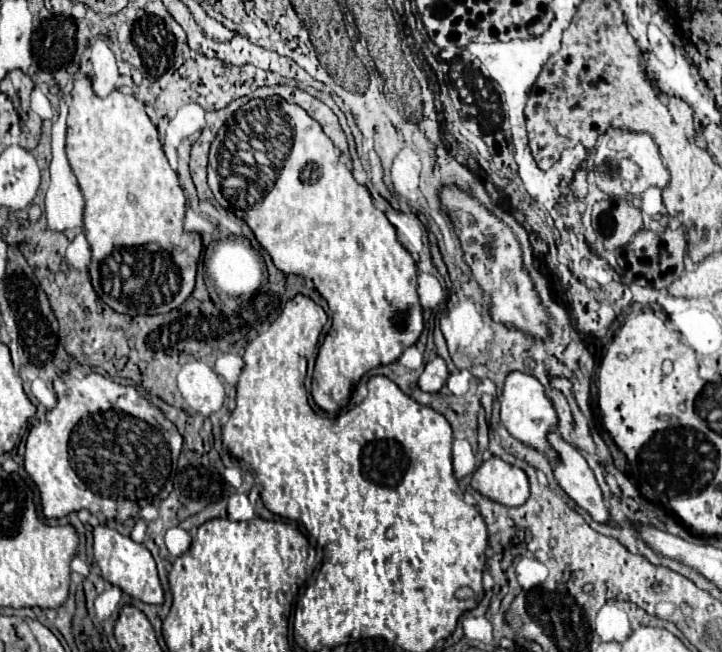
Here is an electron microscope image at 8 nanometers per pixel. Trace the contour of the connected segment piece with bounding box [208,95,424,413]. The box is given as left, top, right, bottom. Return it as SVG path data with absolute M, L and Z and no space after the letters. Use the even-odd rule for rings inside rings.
M278 95L268 97L268 99L250 99L244 107L240 107L224 123L224 127L218 131L218 135L216 135L216 139L214 139L212 147L210 147L208 185L210 185L216 201L224 209L230 209L236 217L240 217L240 219L244 219L248 223L248 227L254 231L258 243L270 253L274 265L280 271L312 279L318 293L326 299L326 303L330 307L330 313L332 313L332 329L328 331L324 343L320 345L320 351L318 351L318 357L316 357L316 367L314 367L314 377L312 377L312 397L314 397L314 401L316 401L316 405L320 409L324 409L328 413L336 413L336 411L344 409L348 405L348 401L350 401L348 399L350 391L354 389L354 385L360 381L360 377L364 373L368 373L370 369L374 369L378 365L388 365L388 363L396 361L404 353L404 349L416 345L416 341L418 341L418 337L420 337L420 333L424 329L422 305L420 305L420 299L418 299L418 267L416 267L416 261L412 259L412 255L398 241L394 225L390 225L386 215L380 209L374 207L370 191L352 177L352 171L344 163L340 163L340 153L336 151L330 137L326 137L322 125L318 125L318 121L314 121L302 107L288 103Z

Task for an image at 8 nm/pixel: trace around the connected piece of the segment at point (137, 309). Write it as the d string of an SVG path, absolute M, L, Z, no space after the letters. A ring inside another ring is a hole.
M84 75L74 81L74 87L64 101L68 105L66 153L86 199L84 235L92 249L88 273L96 295L116 313L124 315L158 315L180 307L196 285L202 239L198 233L184 233L186 195L178 183L176 171L162 151L158 131L146 115L144 105L120 91L112 91L108 97L100 99L92 91L90 79Z

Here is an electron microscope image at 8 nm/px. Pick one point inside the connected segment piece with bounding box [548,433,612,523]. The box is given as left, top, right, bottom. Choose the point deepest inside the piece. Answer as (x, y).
(572, 472)

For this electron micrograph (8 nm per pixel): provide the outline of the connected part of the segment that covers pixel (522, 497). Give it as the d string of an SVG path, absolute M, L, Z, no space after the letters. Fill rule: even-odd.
M492 457L476 469L472 475L472 489L506 507L522 505L530 495L526 473L504 463L500 457Z

